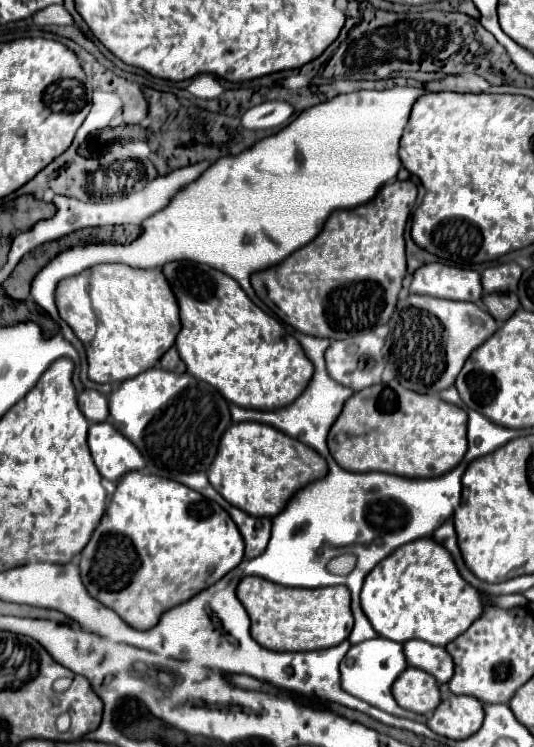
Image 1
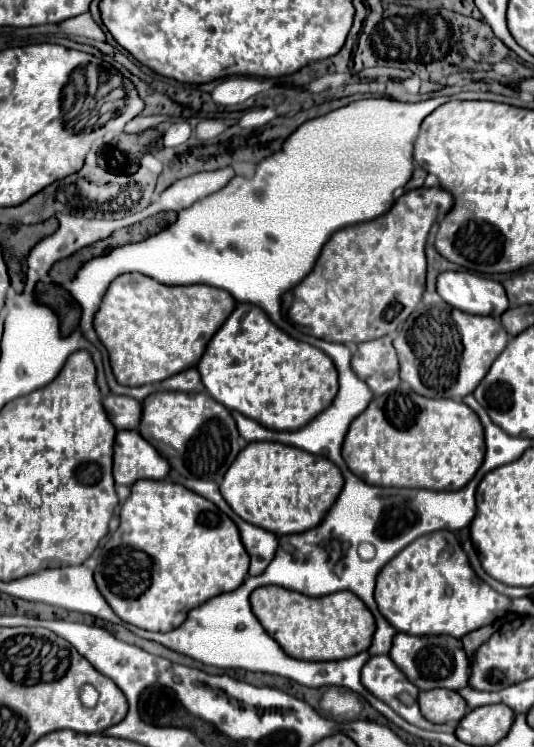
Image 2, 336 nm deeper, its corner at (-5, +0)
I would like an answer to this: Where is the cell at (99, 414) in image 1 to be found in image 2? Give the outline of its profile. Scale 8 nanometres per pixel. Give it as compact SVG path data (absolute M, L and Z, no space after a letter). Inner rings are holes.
M109 394L105 400L105 410L109 414L109 420L115 424L117 430L135 430L141 422L141 412L143 406L139 400L129 398L129 396L117 396Z

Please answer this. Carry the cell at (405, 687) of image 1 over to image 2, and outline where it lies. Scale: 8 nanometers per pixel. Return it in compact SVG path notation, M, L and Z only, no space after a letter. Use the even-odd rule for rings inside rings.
M425 690L419 692L421 714L435 724L459 722L467 714L467 702L453 690Z

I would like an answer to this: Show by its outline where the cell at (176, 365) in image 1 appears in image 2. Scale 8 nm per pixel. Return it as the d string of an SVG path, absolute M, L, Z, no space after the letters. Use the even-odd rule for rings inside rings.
M187 368L185 372L179 372L167 380L161 382L163 390L177 390L177 392L191 392L201 384L201 376L197 368Z

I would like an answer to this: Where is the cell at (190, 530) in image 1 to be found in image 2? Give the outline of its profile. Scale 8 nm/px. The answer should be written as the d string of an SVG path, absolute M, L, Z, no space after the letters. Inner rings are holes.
M137 480L131 496L121 506L121 524L97 552L95 582L113 612L127 624L151 632L169 632L181 626L187 614L223 592L237 590L249 570L249 554L243 550L239 530L207 498L167 480Z

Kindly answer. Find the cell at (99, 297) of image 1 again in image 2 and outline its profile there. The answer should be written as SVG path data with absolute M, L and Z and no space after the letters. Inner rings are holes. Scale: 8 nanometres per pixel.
M121 274L95 314L95 332L109 352L117 382L145 386L195 366L235 306L231 294L213 286L165 286L143 274Z

